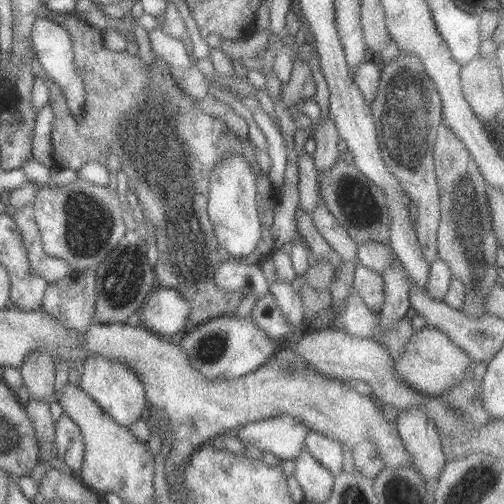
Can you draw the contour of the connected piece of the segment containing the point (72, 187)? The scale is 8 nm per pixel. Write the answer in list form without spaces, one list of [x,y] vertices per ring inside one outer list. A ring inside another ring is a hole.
[[[77,178],[65,186],[39,187],[35,192],[31,208],[43,252],[47,256],[67,262],[67,266],[75,273],[95,269],[127,231],[123,224],[122,208],[117,192],[109,190],[108,186],[89,184],[82,178]]]

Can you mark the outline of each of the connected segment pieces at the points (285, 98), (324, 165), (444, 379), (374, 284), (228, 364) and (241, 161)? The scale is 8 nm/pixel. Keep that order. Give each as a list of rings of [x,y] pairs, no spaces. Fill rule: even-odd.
[[[295,59],[293,61],[289,80],[282,84],[282,106],[289,108],[299,101],[307,101],[315,94],[315,84],[311,77],[311,70],[305,61]]]
[[[329,114],[319,115],[317,122],[319,123],[319,128],[310,135],[315,142],[315,151],[310,156],[311,160],[313,160],[316,178],[319,178],[323,172],[327,172],[329,166],[333,166],[333,160],[337,160],[339,156],[337,151],[339,139],[335,130],[335,124],[331,122]]]
[[[426,325],[414,331],[407,344],[403,346],[403,352],[399,356],[393,356],[393,373],[397,379],[407,383],[413,391],[427,397],[439,397],[447,388],[455,386],[467,372],[470,358],[457,345],[448,339],[438,328]]]
[[[357,262],[355,271],[353,271],[353,281],[351,281],[351,289],[363,302],[371,309],[371,311],[379,312],[384,299],[382,288],[383,281],[379,273],[373,272]]]
[[[234,314],[197,325],[193,331],[184,332],[178,344],[187,356],[189,366],[207,380],[234,379],[246,375],[249,371],[253,372],[273,356],[276,345],[259,326],[253,324],[251,316],[239,317]]]
[[[229,155],[217,162],[209,174],[205,212],[211,230],[231,260],[238,261],[255,249],[260,240],[260,224],[255,204],[254,165],[241,155]]]

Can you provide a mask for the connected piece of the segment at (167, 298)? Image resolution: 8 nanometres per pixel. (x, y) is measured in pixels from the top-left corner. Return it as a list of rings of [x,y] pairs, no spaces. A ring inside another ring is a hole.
[[[155,287],[137,312],[145,329],[168,338],[183,331],[190,309],[189,300],[183,298],[179,291]]]

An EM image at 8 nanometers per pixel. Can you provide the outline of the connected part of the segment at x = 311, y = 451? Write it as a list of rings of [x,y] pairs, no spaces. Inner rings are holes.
[[[310,431],[304,441],[304,450],[331,475],[342,470],[342,449],[335,440]]]

